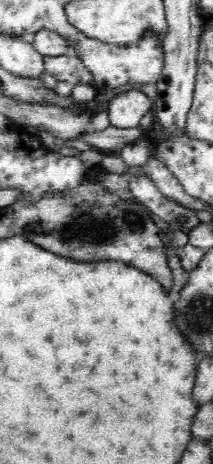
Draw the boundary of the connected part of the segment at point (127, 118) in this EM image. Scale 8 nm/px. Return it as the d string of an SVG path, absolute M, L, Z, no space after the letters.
M131 90L123 94L115 94L113 100L109 100L109 120L111 126L121 130L131 130L141 126L141 118L153 110L155 102L147 98L141 90Z

